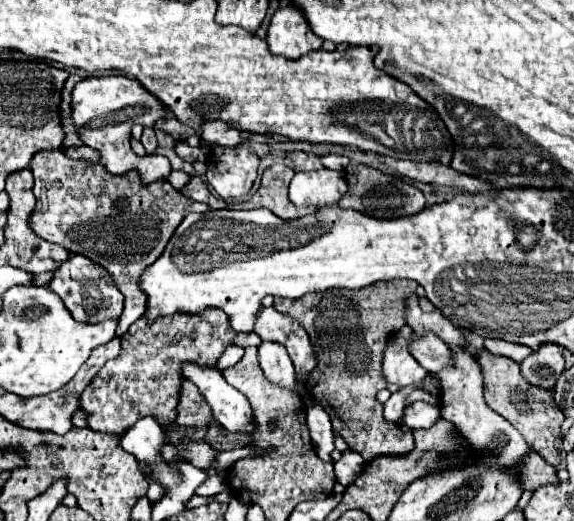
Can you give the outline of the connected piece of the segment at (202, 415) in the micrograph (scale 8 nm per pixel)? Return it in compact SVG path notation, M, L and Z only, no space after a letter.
M183 380L175 422L179 426L207 426L211 420L213 416L209 412L209 406L205 404L205 400L201 400L197 386L189 384L189 380Z

